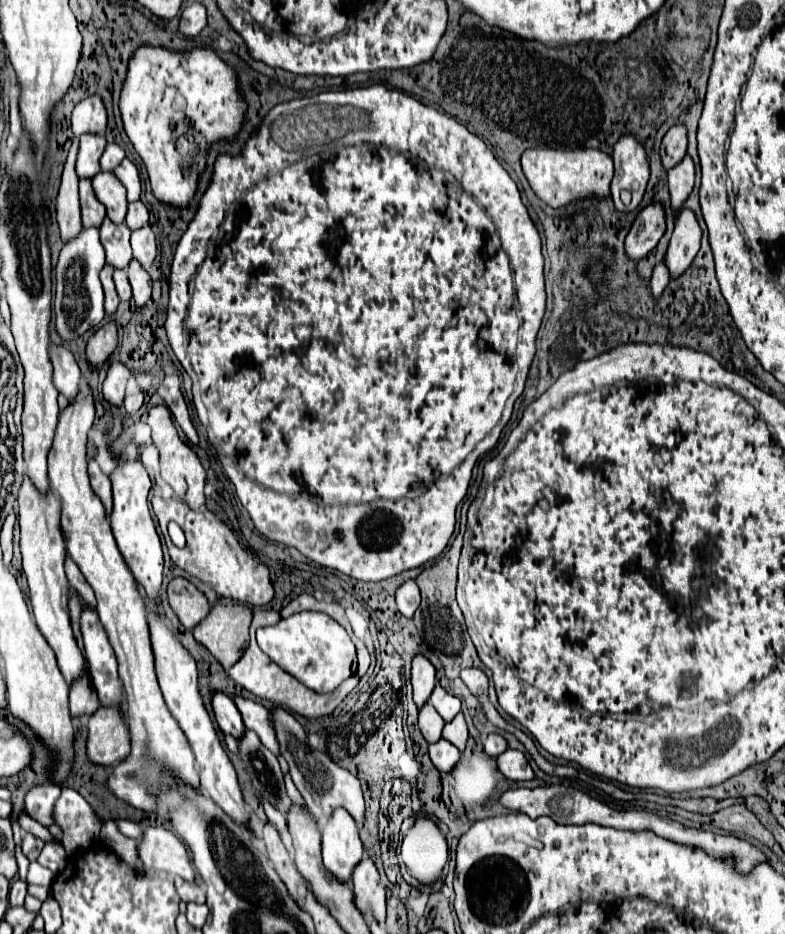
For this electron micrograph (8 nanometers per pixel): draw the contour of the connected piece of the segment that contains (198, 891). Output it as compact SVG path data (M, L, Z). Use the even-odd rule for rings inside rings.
M177 876L175 878L175 888L177 888L183 902L197 902L197 904L205 902L205 890L197 882L185 882L183 878Z

